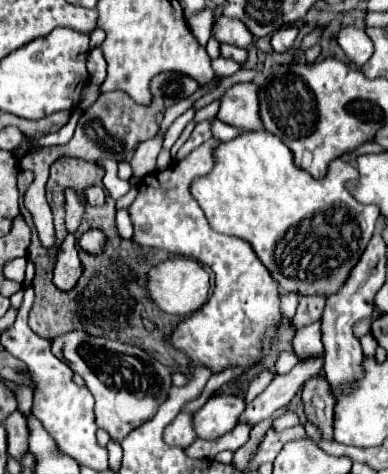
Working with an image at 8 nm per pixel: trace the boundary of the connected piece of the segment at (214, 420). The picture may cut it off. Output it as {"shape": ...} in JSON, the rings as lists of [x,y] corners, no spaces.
{"shape":[[[212,395],[202,409],[198,409],[194,413],[194,429],[198,433],[200,439],[218,439],[224,433],[232,431],[238,425],[238,415],[242,415],[242,411],[246,409],[244,399],[240,397],[232,397],[232,395]]]}

